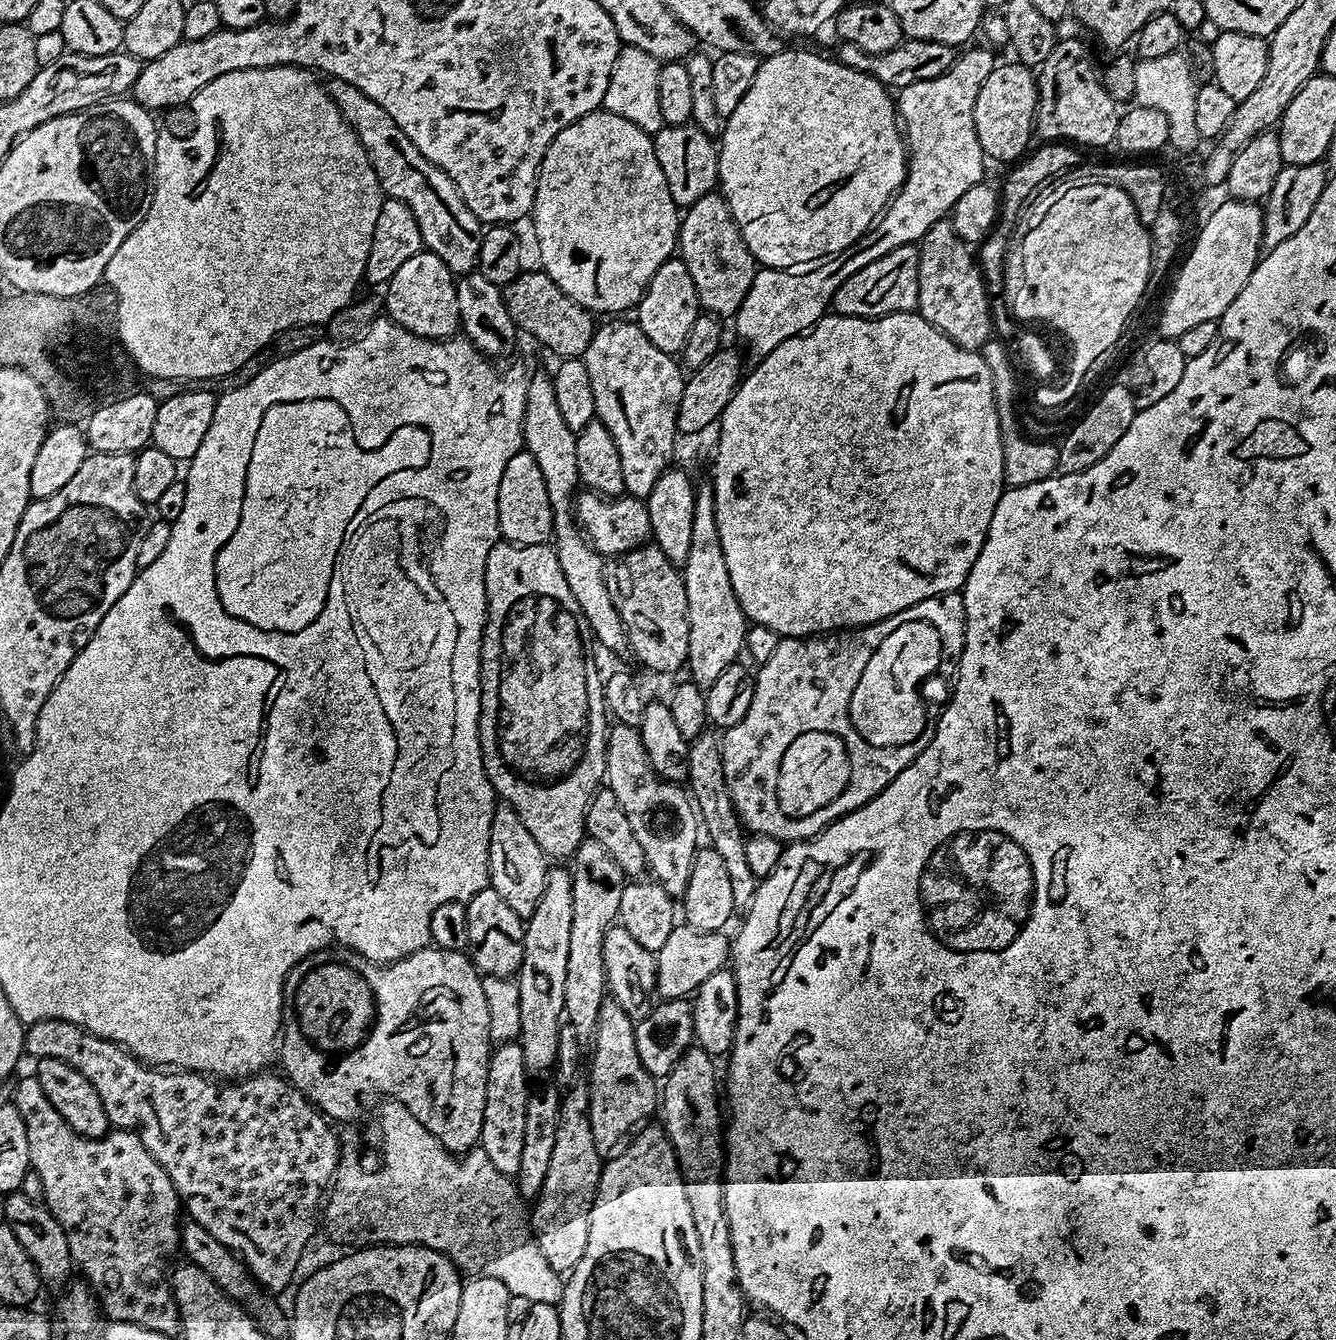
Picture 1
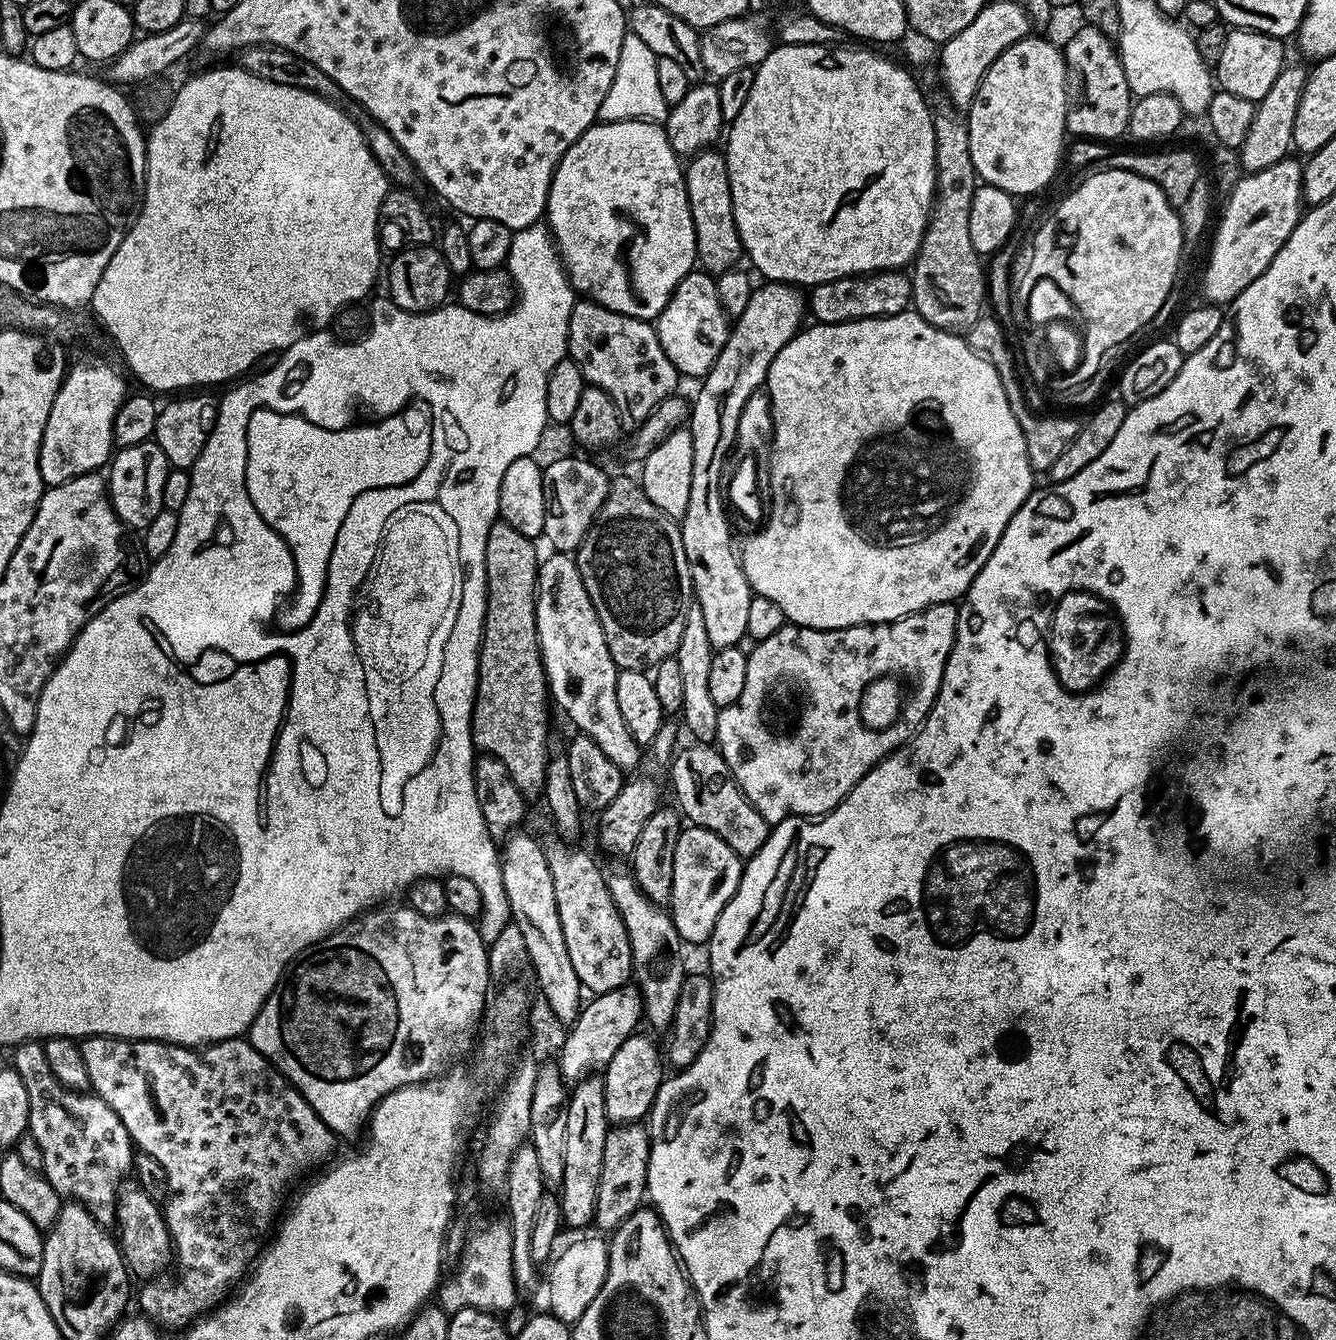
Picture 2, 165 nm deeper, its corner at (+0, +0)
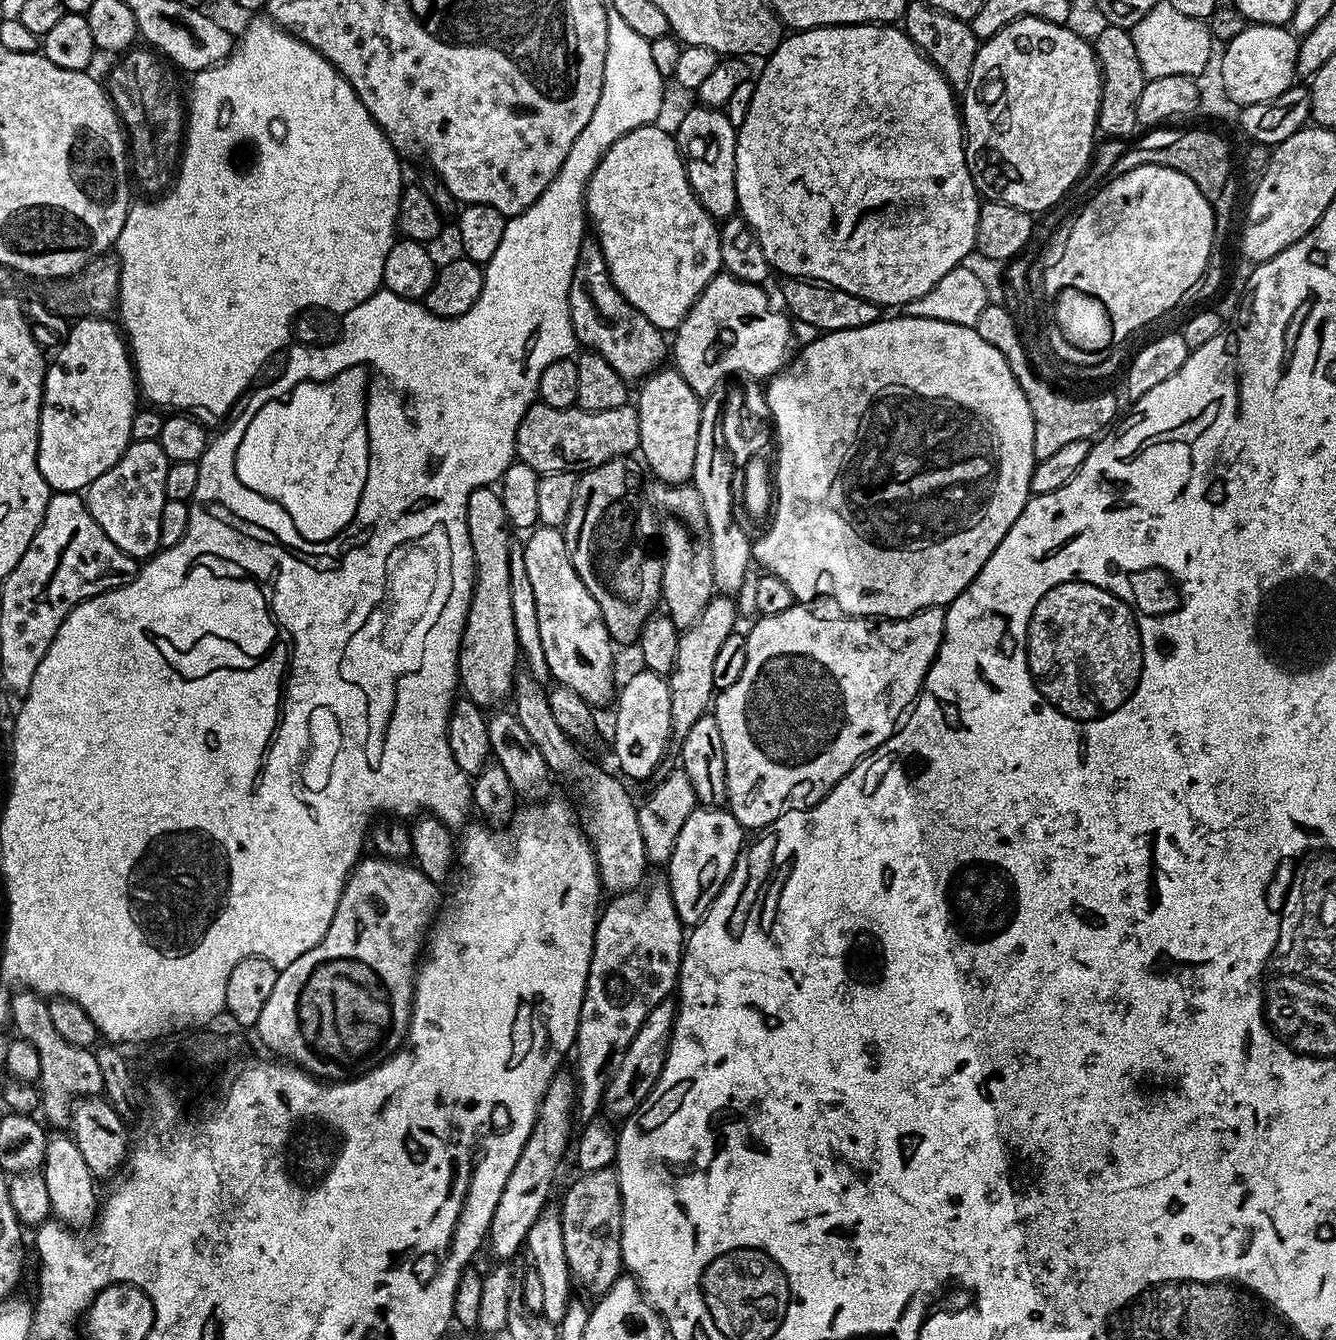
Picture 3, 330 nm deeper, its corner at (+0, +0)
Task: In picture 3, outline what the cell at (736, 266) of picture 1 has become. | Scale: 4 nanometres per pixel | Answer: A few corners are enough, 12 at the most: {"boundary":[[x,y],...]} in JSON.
{"boundary":[[695,106],[674,139],[698,202],[737,215],[736,134],[718,108]]}

